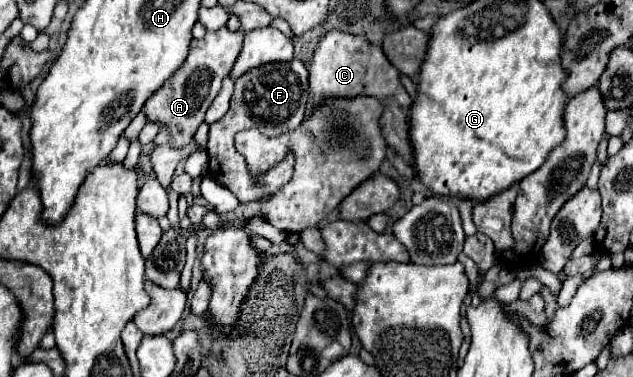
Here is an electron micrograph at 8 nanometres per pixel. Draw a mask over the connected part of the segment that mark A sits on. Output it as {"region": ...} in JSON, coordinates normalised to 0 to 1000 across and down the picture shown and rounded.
{"region":[[[352,66],[343,82],[327,82],[321,103],[305,103],[299,125],[299,146],[289,162],[289,172],[251,231],[232,268],[229,268],[229,300],[232,316],[251,321],[251,332],[264,332],[270,342],[270,390],[289,390],[302,374],[311,337],[321,326],[321,310],[349,241],[352,210],[365,194],[371,156],[378,151],[378,135],[384,125],[384,77],[362,82],[359,66]]]}

